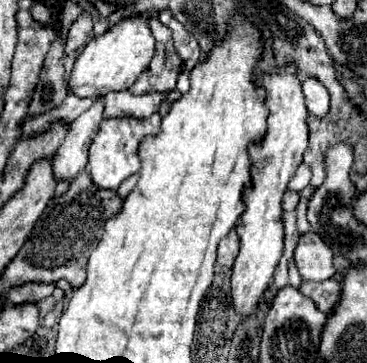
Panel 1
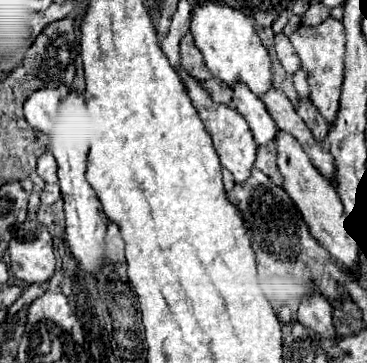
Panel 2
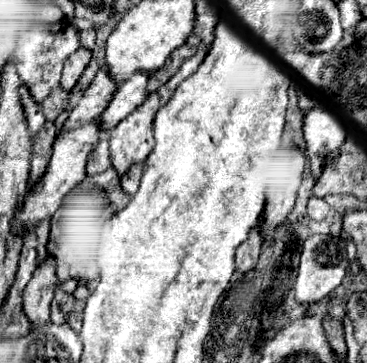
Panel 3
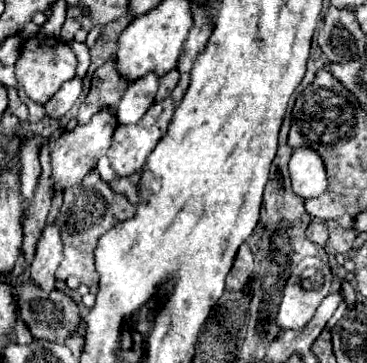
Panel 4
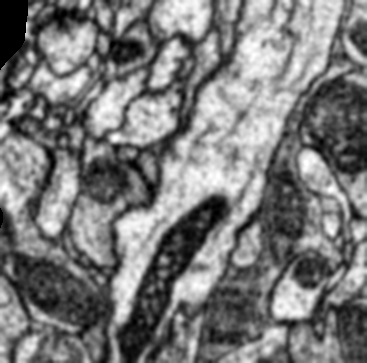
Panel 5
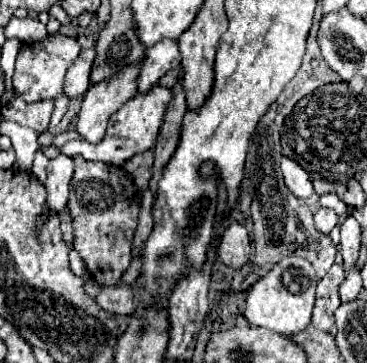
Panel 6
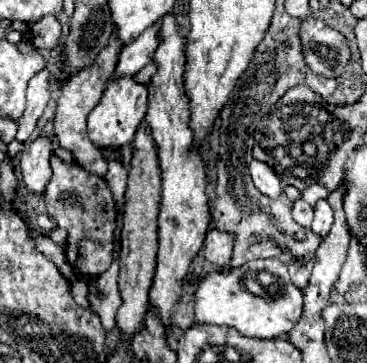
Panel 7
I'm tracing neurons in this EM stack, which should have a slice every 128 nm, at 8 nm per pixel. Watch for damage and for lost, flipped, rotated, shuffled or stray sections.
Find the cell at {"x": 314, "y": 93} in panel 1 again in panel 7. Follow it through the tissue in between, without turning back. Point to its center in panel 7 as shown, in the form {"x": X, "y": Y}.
{"x": 266, "y": 181}

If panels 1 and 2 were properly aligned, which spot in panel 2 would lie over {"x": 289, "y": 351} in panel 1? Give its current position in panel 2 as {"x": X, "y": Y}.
{"x": 51, "y": 345}

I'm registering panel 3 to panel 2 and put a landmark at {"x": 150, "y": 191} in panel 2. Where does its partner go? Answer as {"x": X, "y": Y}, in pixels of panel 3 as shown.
{"x": 211, "y": 199}

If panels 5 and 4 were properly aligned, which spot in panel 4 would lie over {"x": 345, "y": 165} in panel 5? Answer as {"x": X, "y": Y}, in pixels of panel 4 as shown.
{"x": 334, "y": 175}

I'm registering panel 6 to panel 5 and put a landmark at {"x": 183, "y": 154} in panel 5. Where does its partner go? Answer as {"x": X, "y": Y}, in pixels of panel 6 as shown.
{"x": 165, "y": 168}

